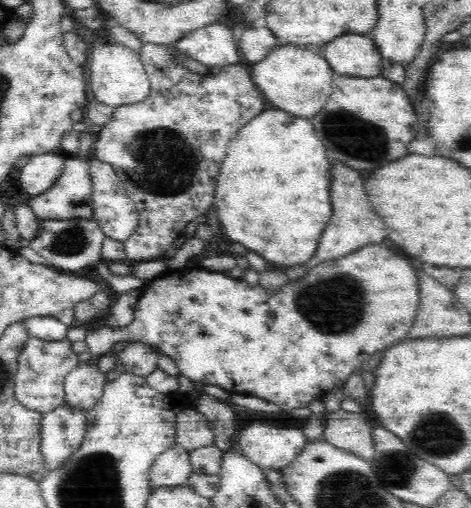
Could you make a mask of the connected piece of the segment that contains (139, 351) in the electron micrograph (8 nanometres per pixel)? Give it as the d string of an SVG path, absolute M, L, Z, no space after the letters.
M137 341L129 342L125 349L121 350L118 359L127 373L143 377L157 370L159 364L155 350Z

